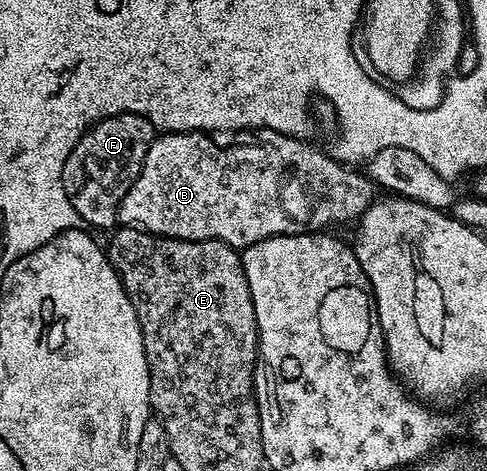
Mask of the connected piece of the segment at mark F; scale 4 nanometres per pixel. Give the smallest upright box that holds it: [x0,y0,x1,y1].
[63,113,156,231]

